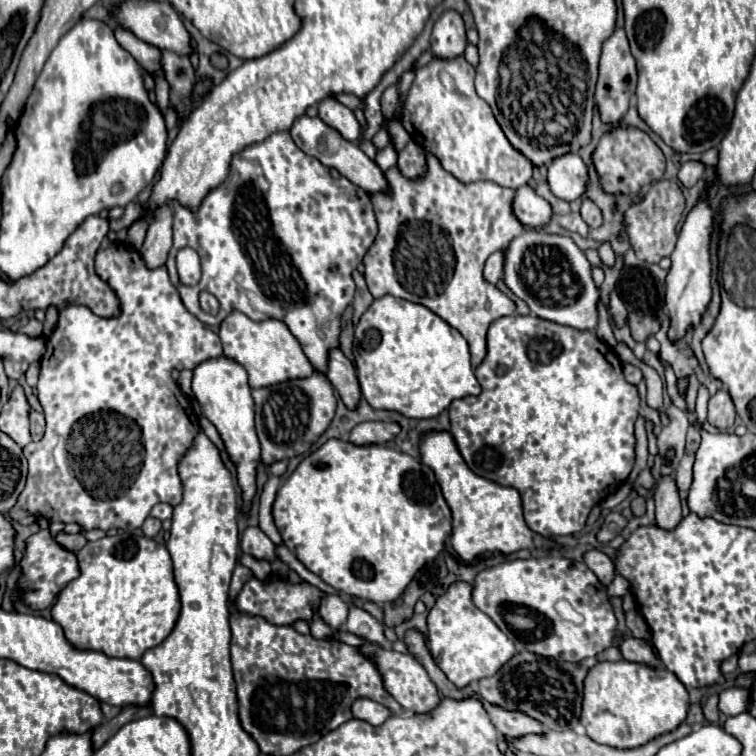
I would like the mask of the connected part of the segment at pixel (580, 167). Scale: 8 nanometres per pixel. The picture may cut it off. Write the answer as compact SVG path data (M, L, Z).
M576 153L556 157L556 161L548 165L548 185L550 191L564 201L582 199L588 185L588 169L582 157Z

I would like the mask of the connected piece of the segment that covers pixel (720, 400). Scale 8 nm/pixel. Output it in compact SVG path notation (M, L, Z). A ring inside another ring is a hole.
M718 389L708 401L708 423L720 431L734 427L736 409L728 389Z

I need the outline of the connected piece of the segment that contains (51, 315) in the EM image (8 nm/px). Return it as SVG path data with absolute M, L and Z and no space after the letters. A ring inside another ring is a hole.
M52 305L52 307L46 309L46 319L44 319L44 335L46 335L46 337L52 335L52 331L54 331L54 327L56 327L56 321L58 321L58 311L56 311L56 307Z

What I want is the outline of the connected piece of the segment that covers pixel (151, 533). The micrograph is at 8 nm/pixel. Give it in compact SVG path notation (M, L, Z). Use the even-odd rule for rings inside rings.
M148 517L146 521L144 521L144 525L142 525L142 531L144 531L144 535L146 537L150 537L150 539L154 539L156 535L158 535L158 531L162 529L162 523L158 521L158 519L154 519L154 517Z

